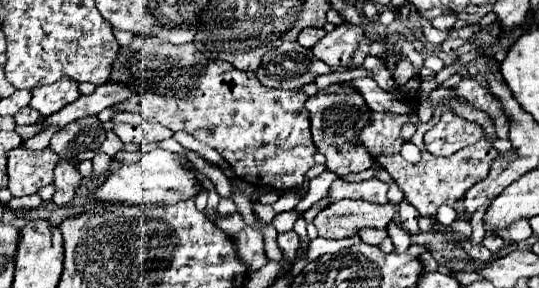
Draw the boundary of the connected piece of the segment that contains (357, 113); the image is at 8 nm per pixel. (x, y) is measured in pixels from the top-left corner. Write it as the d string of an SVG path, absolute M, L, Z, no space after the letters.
M343 84L327 86L307 100L307 110L311 112L313 142L317 150L325 154L327 170L335 172L337 176L345 176L363 172L375 164L375 160L371 160L371 154L363 148L363 144L359 144L359 132L363 130L363 124L371 120L371 110L359 92L345 88Z

